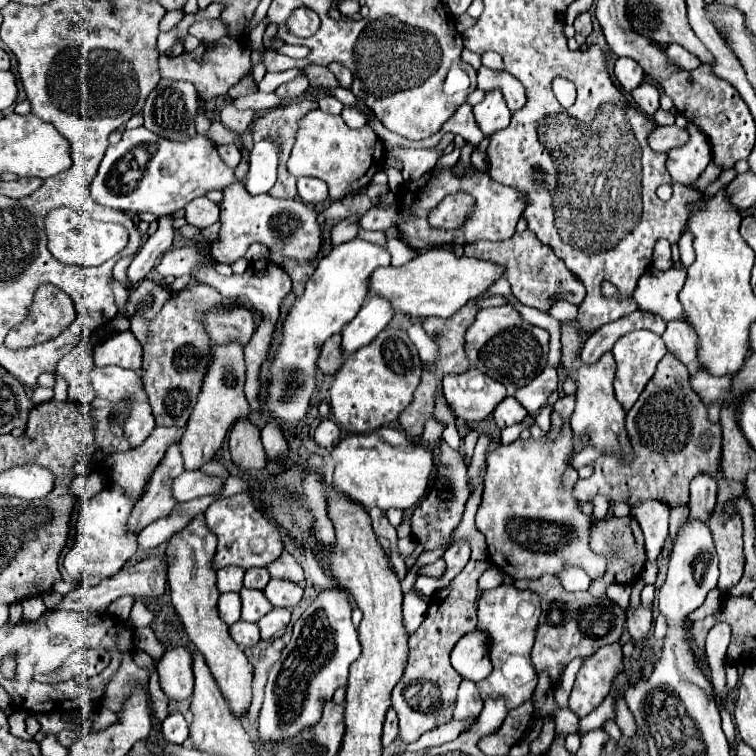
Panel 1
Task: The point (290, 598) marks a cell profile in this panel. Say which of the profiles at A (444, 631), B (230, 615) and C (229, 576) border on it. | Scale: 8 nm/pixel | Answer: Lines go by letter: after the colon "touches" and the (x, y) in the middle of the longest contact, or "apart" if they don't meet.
A: apart
B: apart
C: apart

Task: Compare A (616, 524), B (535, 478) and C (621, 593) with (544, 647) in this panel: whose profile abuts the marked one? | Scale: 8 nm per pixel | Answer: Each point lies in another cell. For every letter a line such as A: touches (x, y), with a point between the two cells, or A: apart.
A: touches (595, 595)
B: touches (534, 579)
C: touches (616, 603)

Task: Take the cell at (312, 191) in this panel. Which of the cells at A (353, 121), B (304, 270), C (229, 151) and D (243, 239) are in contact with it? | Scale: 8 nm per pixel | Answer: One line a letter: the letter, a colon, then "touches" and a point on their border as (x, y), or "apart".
A: apart
B: apart
C: apart
D: touches (306, 203)

